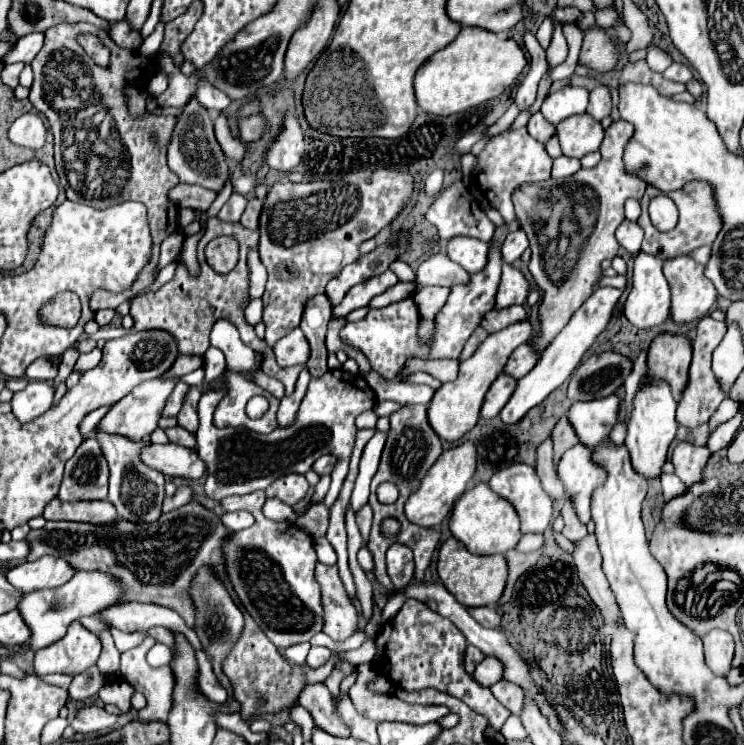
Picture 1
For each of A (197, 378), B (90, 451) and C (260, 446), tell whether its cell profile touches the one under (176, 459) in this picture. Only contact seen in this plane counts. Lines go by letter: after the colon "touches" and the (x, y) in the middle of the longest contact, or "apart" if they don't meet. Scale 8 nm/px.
A: apart
B: apart
C: touches (202, 459)

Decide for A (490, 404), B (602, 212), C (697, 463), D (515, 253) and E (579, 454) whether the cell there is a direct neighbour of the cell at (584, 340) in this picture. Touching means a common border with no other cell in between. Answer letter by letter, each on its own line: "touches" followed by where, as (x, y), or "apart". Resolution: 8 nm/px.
A: touches (507, 399)
B: touches (569, 319)
C: apart
D: apart
E: apart

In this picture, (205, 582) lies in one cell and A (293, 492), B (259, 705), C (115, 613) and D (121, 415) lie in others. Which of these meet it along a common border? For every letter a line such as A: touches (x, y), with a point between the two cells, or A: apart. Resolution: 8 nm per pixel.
A: apart
B: touches (225, 658)
C: touches (199, 639)
D: apart

